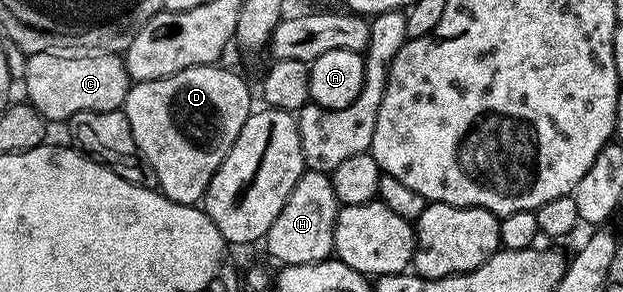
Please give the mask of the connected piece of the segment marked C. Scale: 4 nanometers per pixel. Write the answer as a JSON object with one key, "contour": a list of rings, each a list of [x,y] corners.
{"contour":[[[51,52],[48,54],[32,54],[26,60],[25,97],[46,119],[47,123],[65,123],[76,112],[108,112],[122,110],[126,105],[126,97],[131,88],[130,73],[126,70],[126,63],[117,54],[101,52],[82,52],[79,58],[69,58],[66,52]]]}

